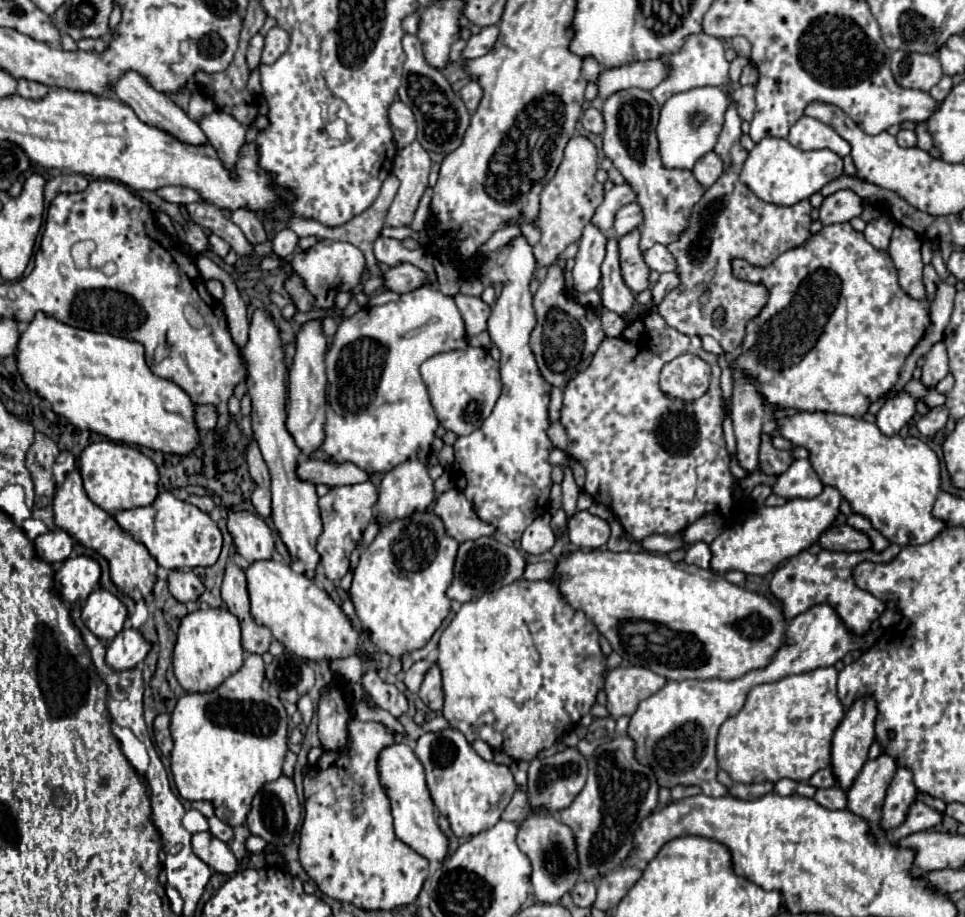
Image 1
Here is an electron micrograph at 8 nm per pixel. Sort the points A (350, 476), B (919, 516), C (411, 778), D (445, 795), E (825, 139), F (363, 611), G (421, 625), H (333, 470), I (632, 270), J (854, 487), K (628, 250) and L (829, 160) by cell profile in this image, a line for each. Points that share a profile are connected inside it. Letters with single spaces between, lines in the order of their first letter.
A H
B J
C
D
E
F G
I K
L

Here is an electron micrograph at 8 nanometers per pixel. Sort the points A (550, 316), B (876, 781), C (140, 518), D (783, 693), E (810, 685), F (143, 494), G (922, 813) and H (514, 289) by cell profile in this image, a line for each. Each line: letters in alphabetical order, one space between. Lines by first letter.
A
B
C
D E
F
G
H

